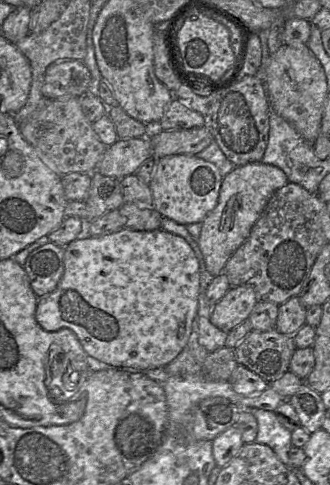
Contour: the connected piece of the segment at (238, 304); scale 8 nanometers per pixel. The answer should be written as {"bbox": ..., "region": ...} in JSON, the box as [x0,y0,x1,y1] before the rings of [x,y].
{"bbox":[210,286,257,333],"region":[[[252,286],[231,287],[213,305],[210,321],[220,330],[229,333],[249,317],[257,303],[257,293]]]}

